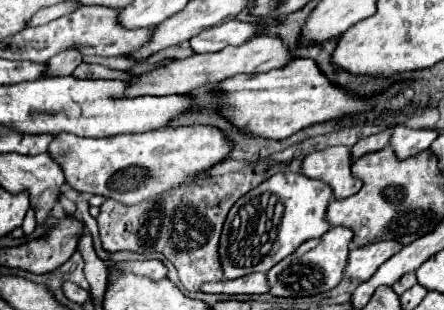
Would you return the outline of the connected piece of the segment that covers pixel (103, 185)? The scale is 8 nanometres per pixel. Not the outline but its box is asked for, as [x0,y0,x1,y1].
[48,126,234,204]

